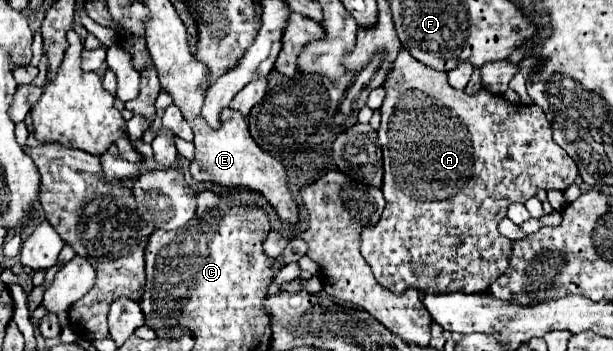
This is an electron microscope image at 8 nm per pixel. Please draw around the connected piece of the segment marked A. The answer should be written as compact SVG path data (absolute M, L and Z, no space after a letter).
M405 48L399 50L387 80L385 80L385 100L381 106L381 128L377 130L377 142L381 146L383 152L383 196L387 200L383 216L379 220L379 224L375 224L373 228L367 226L361 234L363 242L361 242L361 254L367 260L367 264L373 268L373 274L377 278L379 284L383 284L385 288L393 290L393 292L403 292L407 286L419 288L421 292L467 292L467 294L477 294L477 292L485 292L509 266L509 256L511 256L511 244L513 240L505 238L499 234L497 224L499 220L507 214L507 206L511 202L527 202L531 196L535 196L535 192L539 188L543 190L565 190L569 184L575 182L577 178L577 164L575 160L553 140L551 136L551 126L549 120L545 118L545 112L537 106L537 104L511 104L507 102L503 96L495 96L487 90L479 90L475 94L465 94L463 90L453 90L447 84L447 74L427 68L425 64L417 62Z

